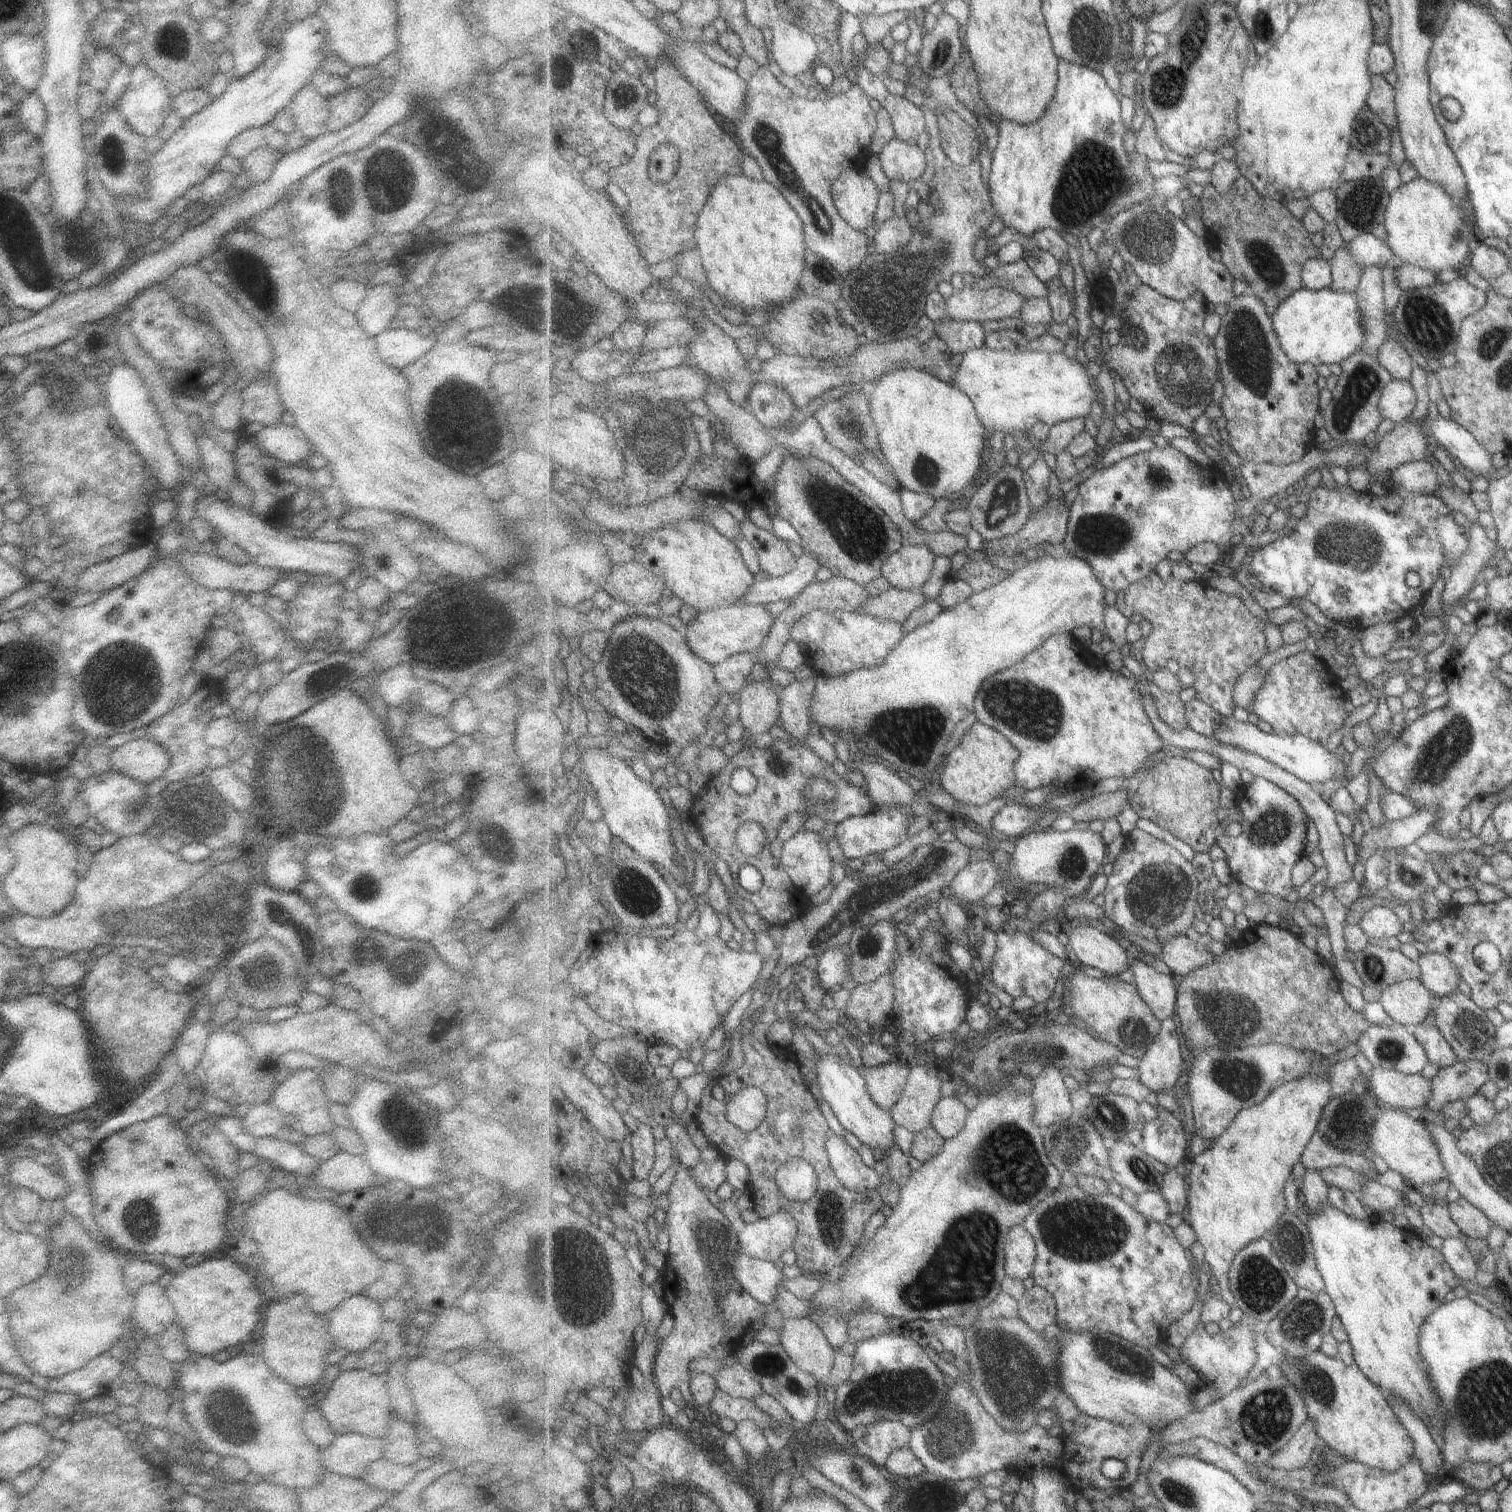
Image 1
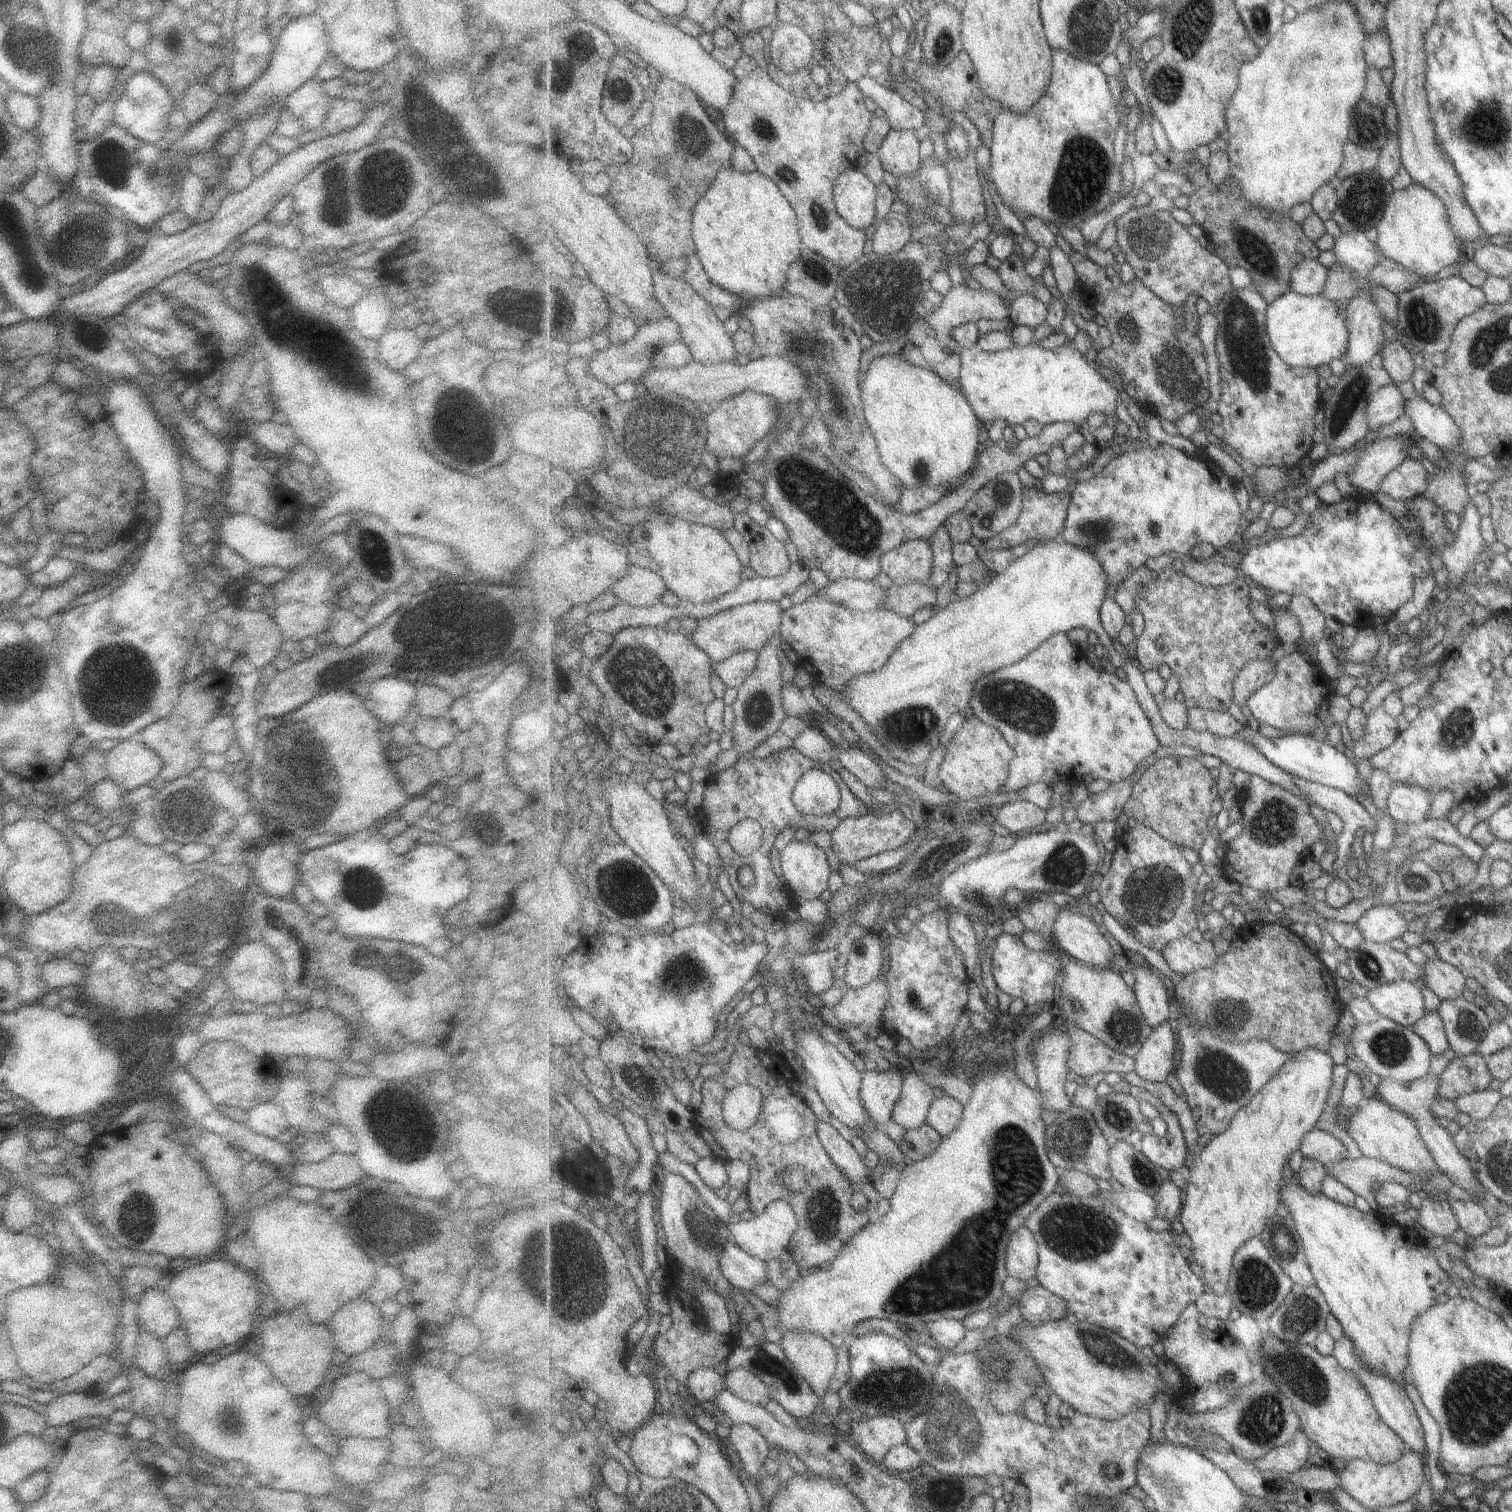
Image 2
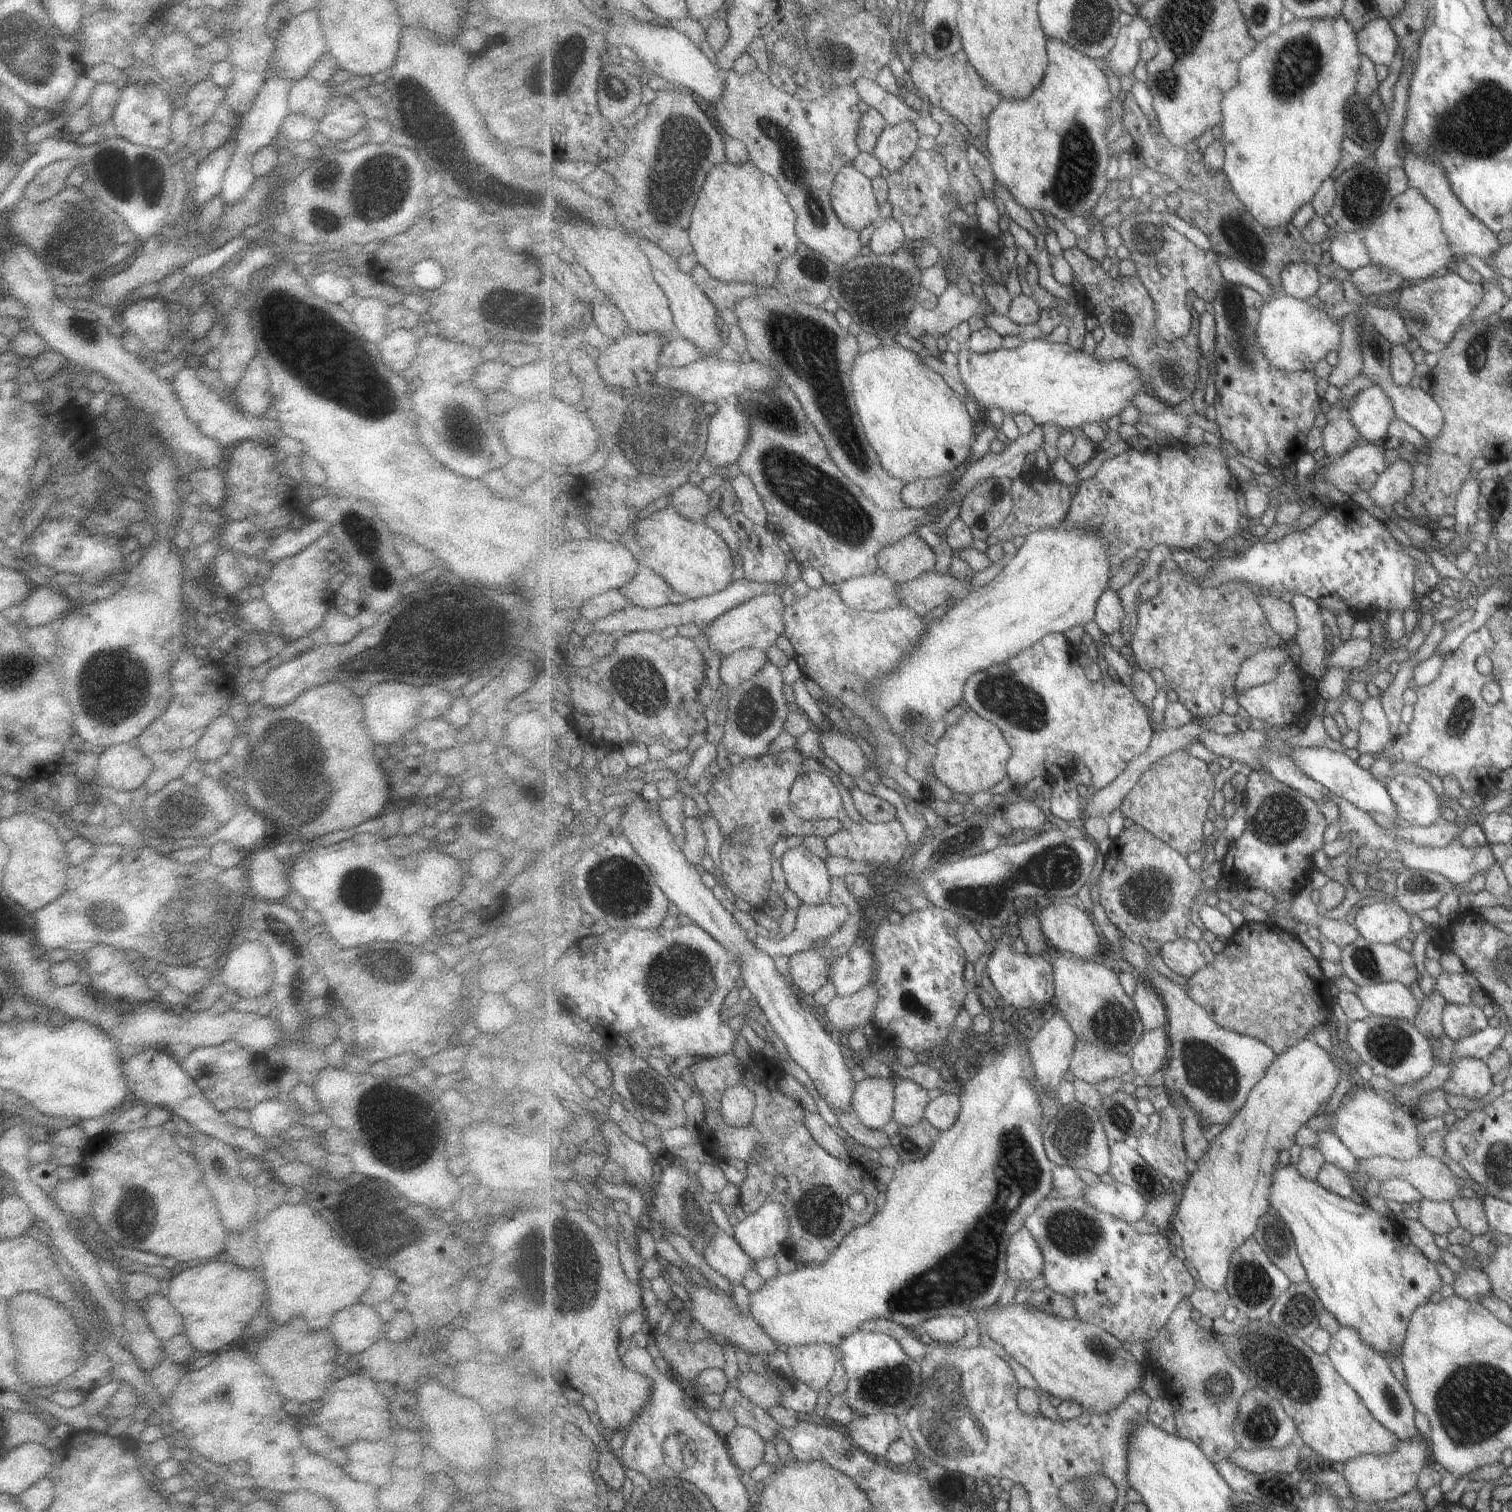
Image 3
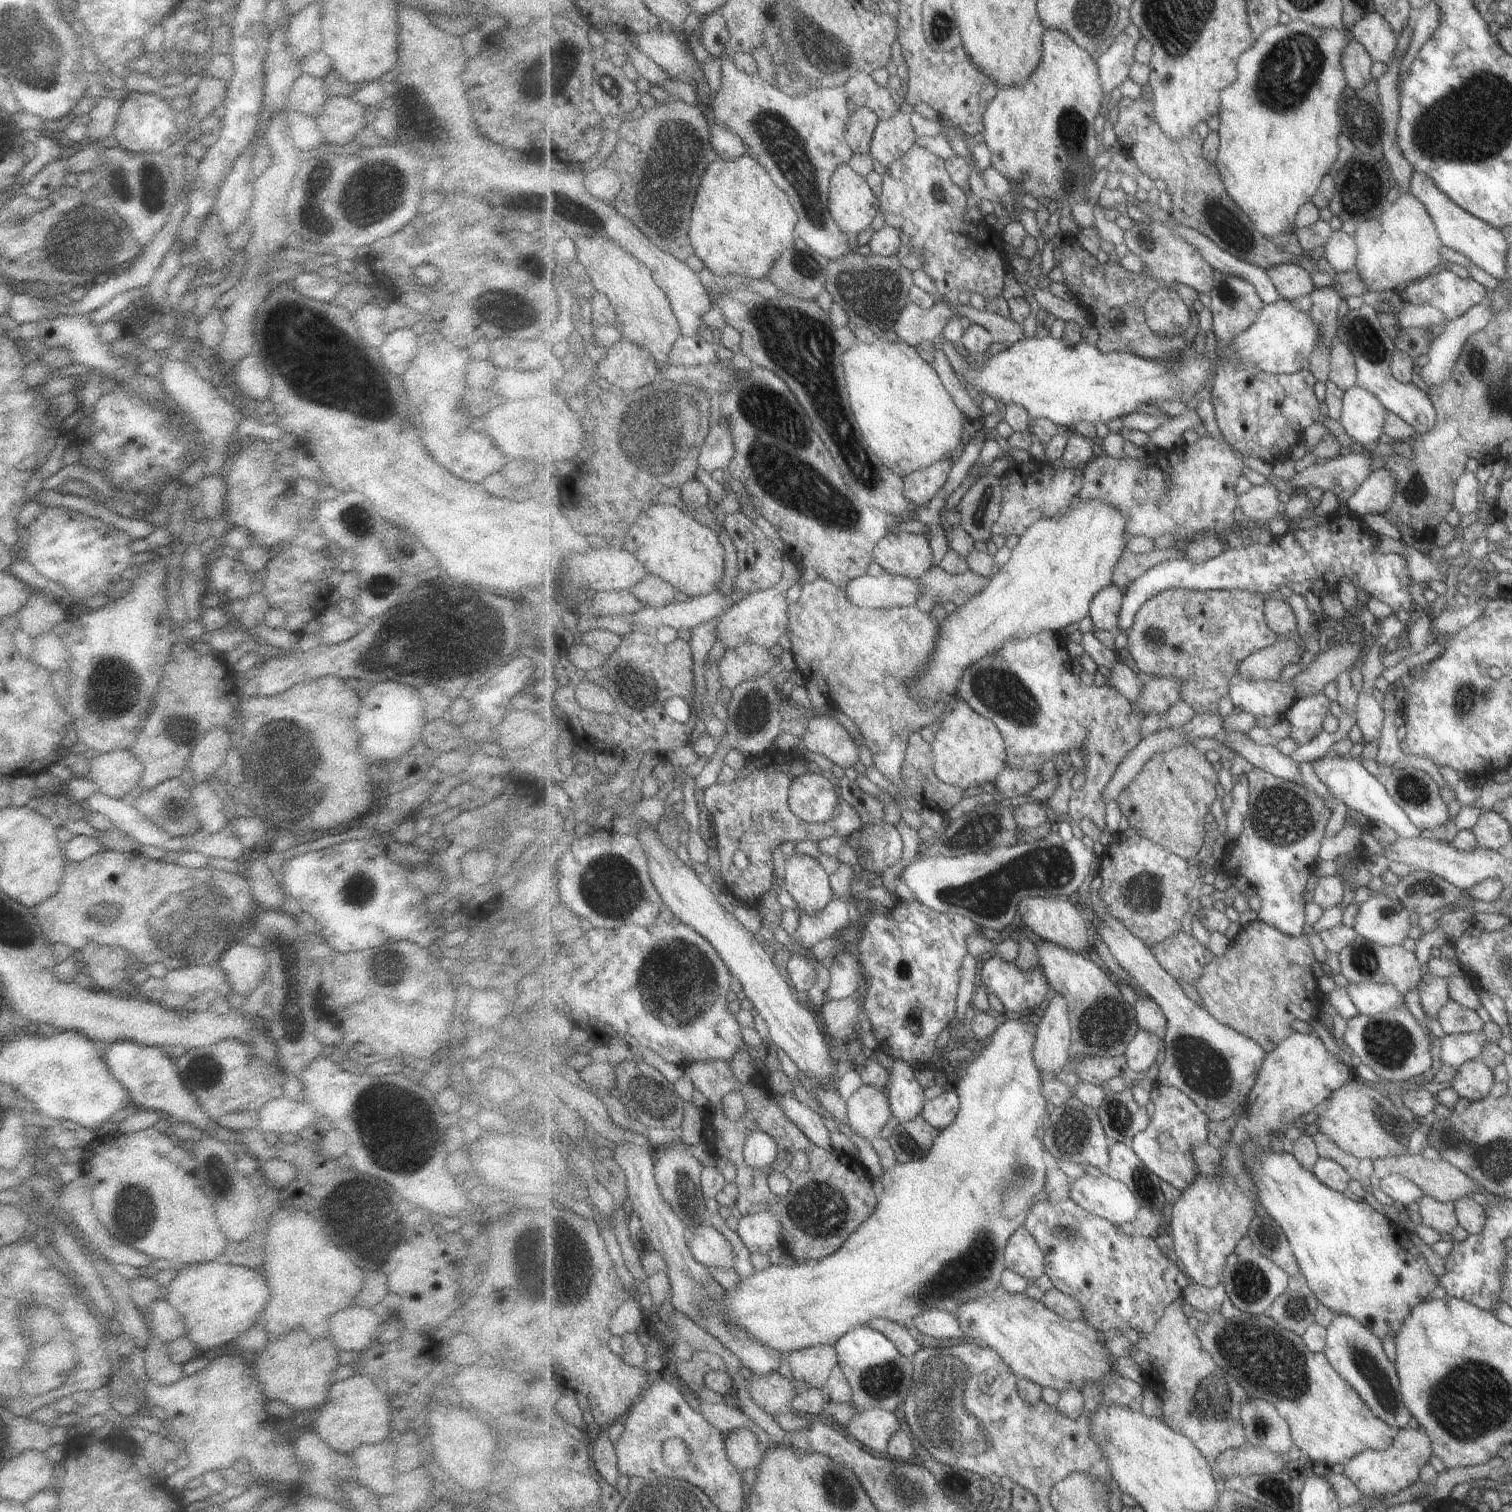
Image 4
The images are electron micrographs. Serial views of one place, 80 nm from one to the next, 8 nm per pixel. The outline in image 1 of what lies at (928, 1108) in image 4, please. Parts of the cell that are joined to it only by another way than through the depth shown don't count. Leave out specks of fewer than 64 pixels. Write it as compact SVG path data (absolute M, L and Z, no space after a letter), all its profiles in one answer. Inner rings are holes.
M957 1095L943 1097L933 1111L931 1126L948 1141L965 1128L969 1111Z

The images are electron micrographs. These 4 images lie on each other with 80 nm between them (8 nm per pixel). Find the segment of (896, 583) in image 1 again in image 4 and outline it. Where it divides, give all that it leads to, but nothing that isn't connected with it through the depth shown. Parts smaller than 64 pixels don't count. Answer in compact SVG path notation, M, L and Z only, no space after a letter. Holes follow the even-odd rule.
M893 532L877 543L874 560L885 571L912 579L921 578L933 567L929 539L920 533Z

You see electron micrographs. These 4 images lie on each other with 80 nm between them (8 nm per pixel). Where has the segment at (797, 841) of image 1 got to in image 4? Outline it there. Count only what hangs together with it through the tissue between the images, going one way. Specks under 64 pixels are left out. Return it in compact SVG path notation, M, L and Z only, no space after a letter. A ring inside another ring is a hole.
M793 852L785 857L783 888L795 900L800 914L822 911L834 899L831 875L817 860Z

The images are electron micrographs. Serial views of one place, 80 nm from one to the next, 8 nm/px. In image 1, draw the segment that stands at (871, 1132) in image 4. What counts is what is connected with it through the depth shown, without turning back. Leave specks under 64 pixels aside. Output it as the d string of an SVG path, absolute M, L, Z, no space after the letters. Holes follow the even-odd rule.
M897 1054L897 1057L881 1066L868 1067L862 1064L859 1069L865 1077L869 1094L873 1100L885 1110L901 1098L908 1083L909 1073L912 1071L914 1061L918 1058L908 1054Z

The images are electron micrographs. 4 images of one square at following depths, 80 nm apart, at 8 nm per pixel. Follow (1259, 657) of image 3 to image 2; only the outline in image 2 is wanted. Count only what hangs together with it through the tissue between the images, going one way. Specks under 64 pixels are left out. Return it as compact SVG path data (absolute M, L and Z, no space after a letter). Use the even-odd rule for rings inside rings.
M1253 659L1236 676L1234 683L1234 702L1239 707L1245 706L1250 696L1262 686L1273 680L1276 662L1266 659Z

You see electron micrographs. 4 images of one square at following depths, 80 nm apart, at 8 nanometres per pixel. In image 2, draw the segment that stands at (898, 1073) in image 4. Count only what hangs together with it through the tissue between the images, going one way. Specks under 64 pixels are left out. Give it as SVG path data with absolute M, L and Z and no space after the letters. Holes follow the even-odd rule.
M909 1071L905 1074L900 1099L892 1112L892 1120L907 1131L923 1126L928 1120L928 1112L933 1102L933 1086L921 1078L921 1071Z

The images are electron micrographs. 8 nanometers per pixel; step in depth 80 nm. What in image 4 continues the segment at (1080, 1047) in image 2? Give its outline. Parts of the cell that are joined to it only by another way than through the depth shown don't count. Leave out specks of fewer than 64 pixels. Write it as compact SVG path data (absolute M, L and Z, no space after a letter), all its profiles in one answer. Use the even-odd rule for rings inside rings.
M1081 1055L1074 1062L1075 1064L1071 1063L1070 1066L1075 1068L1081 1081L1100 1087L1105 1086L1107 1080L1113 1076L1123 1077L1123 1072L1128 1067L1128 1058L1125 1055L1116 1057Z

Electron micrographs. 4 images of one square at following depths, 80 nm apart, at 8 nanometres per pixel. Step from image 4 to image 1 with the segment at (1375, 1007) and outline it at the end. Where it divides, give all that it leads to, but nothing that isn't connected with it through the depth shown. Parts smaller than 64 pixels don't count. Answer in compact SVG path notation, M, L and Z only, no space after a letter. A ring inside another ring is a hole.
M1421 979L1404 980L1381 992L1379 1001L1397 1023L1420 1025L1429 1014L1437 995Z

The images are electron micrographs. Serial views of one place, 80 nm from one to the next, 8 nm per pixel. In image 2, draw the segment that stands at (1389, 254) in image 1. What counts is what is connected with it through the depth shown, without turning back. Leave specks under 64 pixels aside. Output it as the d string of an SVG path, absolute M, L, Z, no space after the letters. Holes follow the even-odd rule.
M1361 231L1343 232L1334 243L1333 250L1339 263L1350 266L1363 278L1367 278L1372 268L1387 259L1383 253L1380 253L1377 243L1369 240Z

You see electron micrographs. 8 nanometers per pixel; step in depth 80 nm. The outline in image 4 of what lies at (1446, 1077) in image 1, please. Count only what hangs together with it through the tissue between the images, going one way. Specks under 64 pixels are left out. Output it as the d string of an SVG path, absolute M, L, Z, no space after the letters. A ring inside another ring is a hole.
M1477 1057L1460 1064L1450 1081L1450 1087L1458 1097L1475 1102L1490 1094L1493 1087L1492 1070Z

